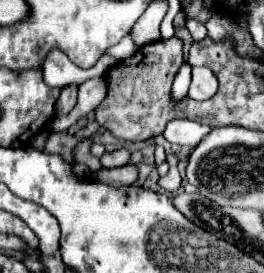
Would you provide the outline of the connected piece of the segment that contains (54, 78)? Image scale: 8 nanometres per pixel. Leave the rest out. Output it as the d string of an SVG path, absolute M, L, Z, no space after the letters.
M52 48L46 54L46 60L42 66L44 66L46 84L54 88L64 88L68 84L82 84L84 80L102 77L110 72L108 68L112 68L114 64L118 64L118 60L106 54L90 69L76 68L76 64L72 64L70 58L60 48Z

